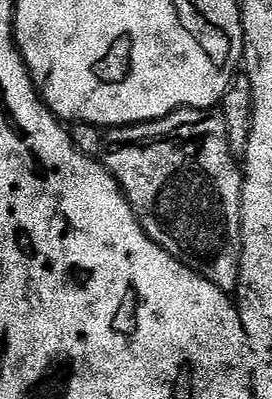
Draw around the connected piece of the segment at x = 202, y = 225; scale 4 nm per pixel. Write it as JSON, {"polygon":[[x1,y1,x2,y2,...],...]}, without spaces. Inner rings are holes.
{"polygon":[[186,109,173,111,166,119,110,130,105,135,103,162,106,169,113,174,115,181,120,185,126,201,131,205,131,209,139,221,139,225,145,230,145,236,151,241,155,241,155,245,162,247,171,257,178,259,184,267,189,267,196,275,201,275,207,281,211,281,220,291,226,293,236,292,237,285,241,281,241,180,243,171,238,160,231,153,227,141,225,121,220,114,210,113,205,109]]}

